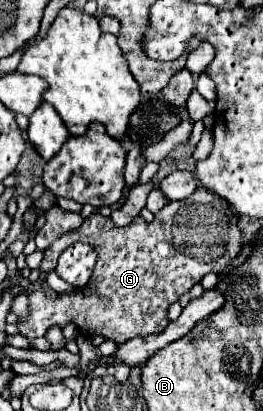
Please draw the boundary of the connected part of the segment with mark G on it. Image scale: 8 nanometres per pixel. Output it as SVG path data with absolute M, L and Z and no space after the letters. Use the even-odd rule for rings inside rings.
M202 185L188 199L170 201L154 215L152 223L146 223L138 215L130 225L118 227L110 217L94 213L76 231L62 235L44 251L40 279L26 289L30 313L24 321L18 321L18 333L26 339L36 339L44 337L54 325L64 329L72 323L82 335L102 335L116 345L124 345L134 337L160 333L168 325L166 311L170 303L200 283L206 273L214 271L222 275L240 255L242 245L244 239L236 213L226 199ZM78 241L92 245L98 253L98 263L88 281L90 293L86 295L84 289L76 289L74 293L58 293L56 299L50 299L42 289L42 281L54 271L62 249Z

